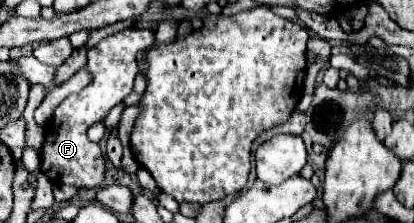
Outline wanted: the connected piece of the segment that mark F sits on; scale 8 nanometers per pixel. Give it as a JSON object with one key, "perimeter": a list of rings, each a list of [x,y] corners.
{"perimeter":[[[124,28],[112,36],[102,38],[96,46],[88,50],[88,62],[86,68],[92,74],[92,82],[82,88],[76,94],[70,94],[64,98],[56,110],[52,120],[48,122],[46,140],[40,150],[40,170],[46,174],[52,182],[58,184],[70,184],[76,188],[84,186],[100,186],[104,180],[104,158],[98,148],[98,144],[90,142],[86,136],[88,126],[94,122],[104,120],[108,110],[122,102],[124,96],[132,92],[134,78],[138,74],[136,66],[136,54],[146,50],[154,44],[154,30],[150,28]]]}

